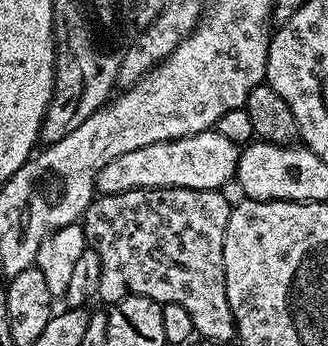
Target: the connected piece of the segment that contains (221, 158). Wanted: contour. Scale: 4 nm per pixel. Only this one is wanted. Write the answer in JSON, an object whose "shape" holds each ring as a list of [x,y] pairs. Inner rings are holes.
{"shape":[[[214,128],[158,144],[146,144],[146,148],[134,148],[134,152],[110,160],[110,164],[106,164],[96,176],[96,189],[100,194],[158,188],[220,190],[235,179],[240,151],[238,143],[226,140],[226,136]]]}

